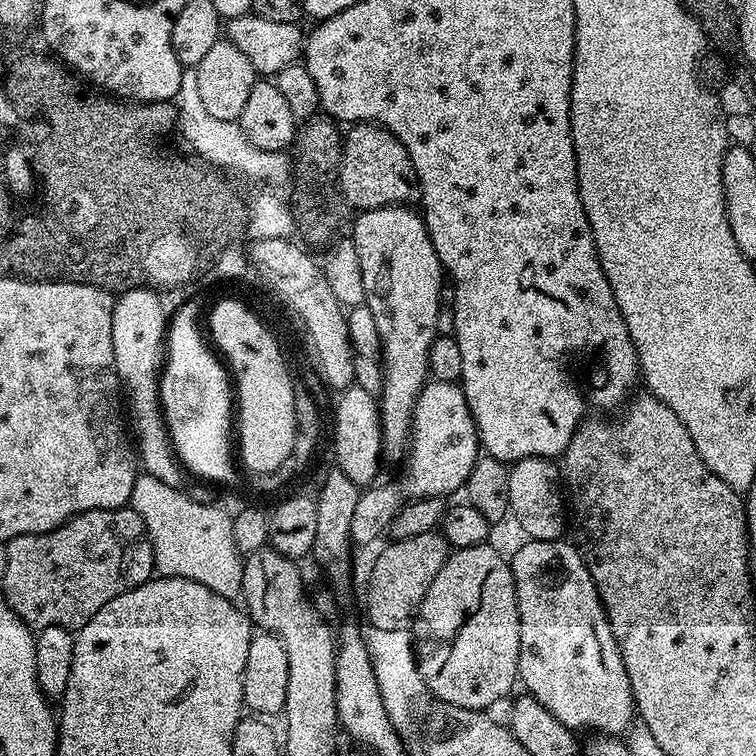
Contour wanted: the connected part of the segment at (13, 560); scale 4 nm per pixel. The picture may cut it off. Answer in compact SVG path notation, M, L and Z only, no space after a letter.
M131 506L116 509L90 510L77 512L64 524L49 532L16 536L7 541L8 561L6 574L2 578L2 594L14 610L14 614L33 630L48 626L62 626L69 630L78 630L106 606L118 594L134 590L147 580L153 579L152 543L146 530L146 522L138 518Z

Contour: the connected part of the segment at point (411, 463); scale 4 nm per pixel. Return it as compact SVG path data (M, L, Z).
M429 379L418 394L416 408L412 411L412 435L402 464L404 473L381 488L372 486L361 491L351 519L351 543L358 545L385 535L388 525L409 500L424 500L427 496L448 498L451 492L459 493L481 455L480 435L463 387L459 383Z

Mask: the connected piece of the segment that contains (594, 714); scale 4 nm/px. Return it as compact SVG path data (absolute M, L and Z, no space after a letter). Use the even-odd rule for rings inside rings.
M567 539L538 541L530 540L518 553L510 557L512 565L512 577L516 583L516 601L518 602L518 614L520 615L520 675L518 677L521 685L525 684L527 695L533 696L562 726L573 730L589 728L592 734L607 734L609 737L619 737L629 731L628 723L634 720L634 701L630 690L630 678L626 678L626 666L622 662L622 654L616 645L614 634L610 630L608 616L604 612L604 603L600 601L598 590L594 586L594 578L586 566L583 555L575 543L567 544Z

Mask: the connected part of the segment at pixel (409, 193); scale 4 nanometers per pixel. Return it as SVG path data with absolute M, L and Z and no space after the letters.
M356 122L342 140L342 155L338 161L340 195L356 210L385 208L391 204L412 206L420 199L420 183L410 162L410 154L394 134L378 124Z

